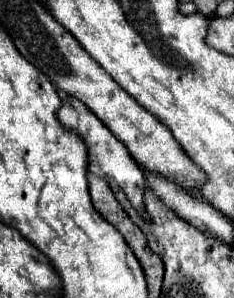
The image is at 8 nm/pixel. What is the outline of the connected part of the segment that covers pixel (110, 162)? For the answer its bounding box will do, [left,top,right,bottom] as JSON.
[57,99,145,209]

